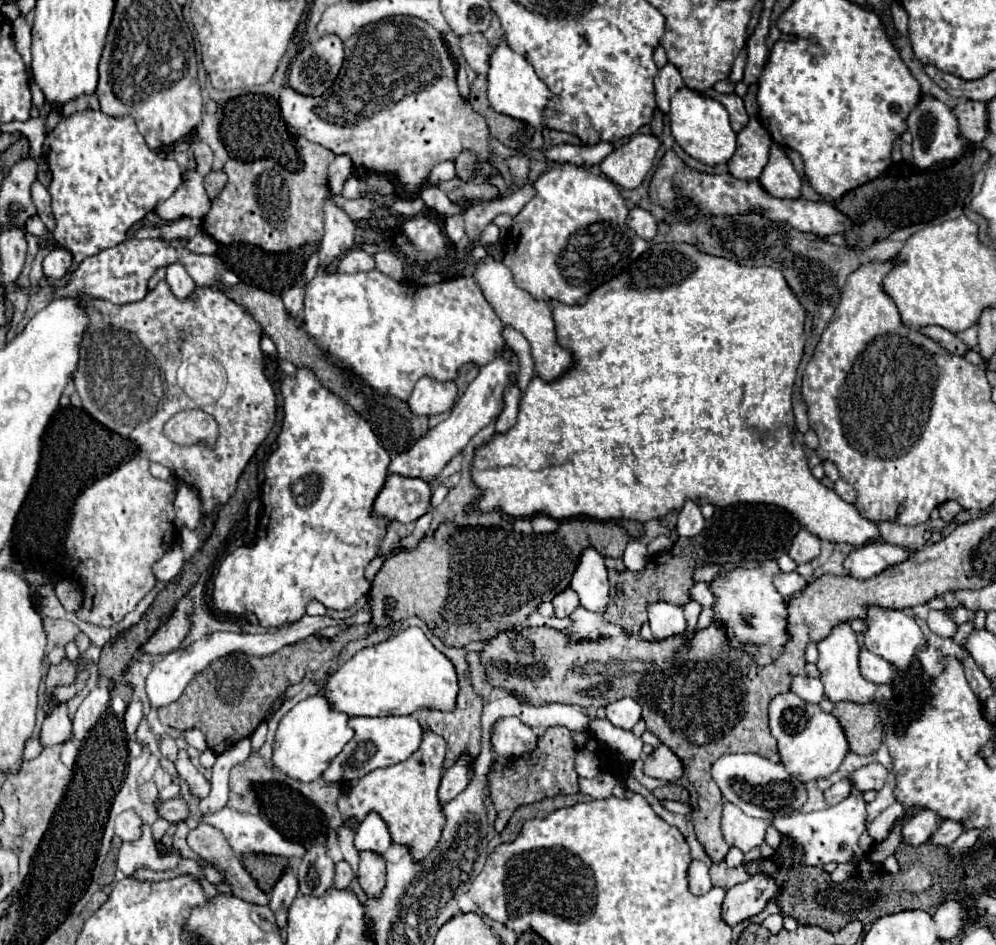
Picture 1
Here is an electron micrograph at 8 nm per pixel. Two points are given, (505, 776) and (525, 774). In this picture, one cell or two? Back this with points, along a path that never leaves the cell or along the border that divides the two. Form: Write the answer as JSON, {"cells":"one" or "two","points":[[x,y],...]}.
{"cells":"one","points":[[515,777]]}

